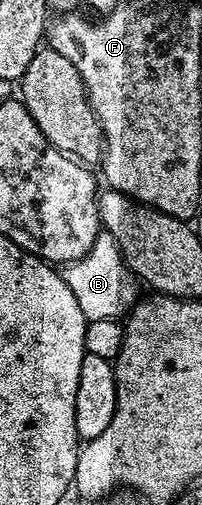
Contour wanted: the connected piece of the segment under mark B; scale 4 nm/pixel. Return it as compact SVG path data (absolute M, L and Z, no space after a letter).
M101 232L94 247L90 247L90 251L82 255L82 259L67 262L63 266L62 276L70 291L74 291L74 299L78 299L78 307L82 307L88 321L123 318L131 313L138 300L137 278L126 271L124 256L120 254L114 235L109 233Z

